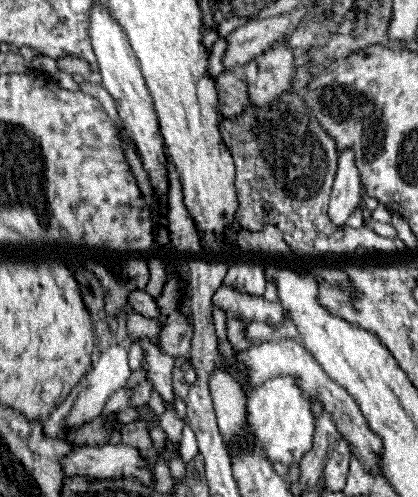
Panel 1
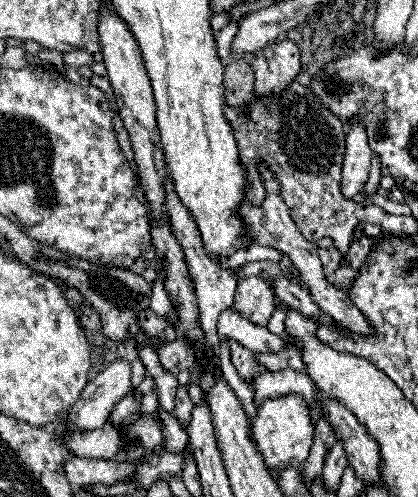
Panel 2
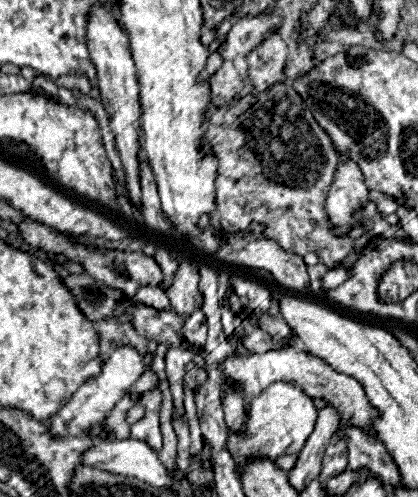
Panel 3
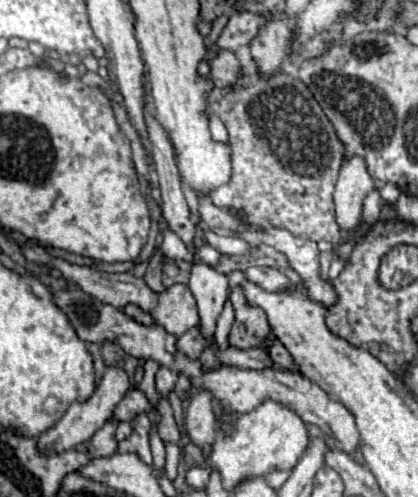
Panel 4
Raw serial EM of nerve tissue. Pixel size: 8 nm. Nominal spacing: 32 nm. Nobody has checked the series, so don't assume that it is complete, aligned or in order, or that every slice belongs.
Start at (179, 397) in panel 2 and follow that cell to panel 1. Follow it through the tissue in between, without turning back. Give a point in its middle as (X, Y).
(181, 387)

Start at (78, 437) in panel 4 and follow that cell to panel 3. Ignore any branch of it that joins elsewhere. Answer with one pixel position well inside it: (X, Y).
(94, 401)

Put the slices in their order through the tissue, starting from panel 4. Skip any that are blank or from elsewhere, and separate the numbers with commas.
4, 3, 1, 2

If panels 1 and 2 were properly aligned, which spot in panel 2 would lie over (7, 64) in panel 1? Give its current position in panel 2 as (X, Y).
(15, 59)

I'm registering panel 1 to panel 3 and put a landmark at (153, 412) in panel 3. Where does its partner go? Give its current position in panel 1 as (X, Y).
(141, 413)

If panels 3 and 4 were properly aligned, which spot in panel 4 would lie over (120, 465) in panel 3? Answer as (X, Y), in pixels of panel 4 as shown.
(111, 479)

